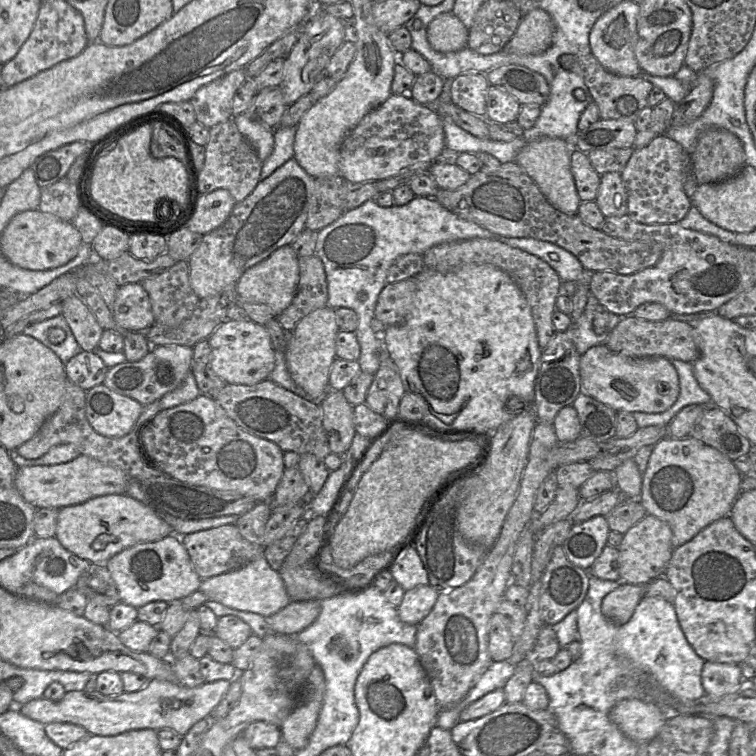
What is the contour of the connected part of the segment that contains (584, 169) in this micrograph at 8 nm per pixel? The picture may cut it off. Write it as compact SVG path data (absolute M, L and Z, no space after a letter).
M573 148L570 152L570 167L580 201L594 201L601 176L591 165L588 155Z

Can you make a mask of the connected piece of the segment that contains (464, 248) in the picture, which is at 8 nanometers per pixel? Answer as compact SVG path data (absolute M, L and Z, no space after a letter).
M473 238L435 245L423 254L424 266L440 273L456 271L465 265L489 264L506 272L524 294L532 312L538 343L544 349L556 332L552 314L556 309L561 279L556 271L539 257L496 239Z

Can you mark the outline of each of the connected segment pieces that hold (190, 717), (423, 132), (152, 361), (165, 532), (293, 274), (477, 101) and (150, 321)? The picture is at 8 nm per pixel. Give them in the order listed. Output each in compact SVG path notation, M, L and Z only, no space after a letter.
M152 679L144 688L135 692L103 695L96 690L70 691L59 701L41 697L14 707L24 716L44 725L53 722L76 724L85 728L90 735L114 736L130 730L170 729L184 736L195 723L210 716L229 686L228 680L205 682L198 687L189 688L178 682Z
M391 94L380 106L366 114L344 138L340 147L340 175L352 183L380 181L416 163L434 163L446 154L441 117L430 105L422 105L408 94Z
M176 344L152 346L141 360L125 361L108 369L103 383L110 390L135 399L144 406L178 388L192 372L192 363L192 347Z
M109 494L91 498L83 503L58 510L55 537L70 552L90 563L105 564L126 548L140 543L161 540L173 533L172 527L150 506L127 494Z
M284 245L269 257L244 272L236 284L238 296L244 301L257 302L269 306L280 315L291 304L299 283L298 256L291 245Z
M469 72L451 81L451 101L463 110L479 117L486 115L486 94L490 86L485 73Z
M128 283L118 288L113 318L125 331L145 333L155 324L148 293L141 283Z

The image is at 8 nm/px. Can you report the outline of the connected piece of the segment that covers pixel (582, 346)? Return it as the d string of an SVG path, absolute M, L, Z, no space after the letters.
M589 293L585 311L581 318L575 322L566 331L572 339L577 352L582 355L590 348L605 344L609 334L596 334L593 326L593 318L598 305L601 305L597 298Z

